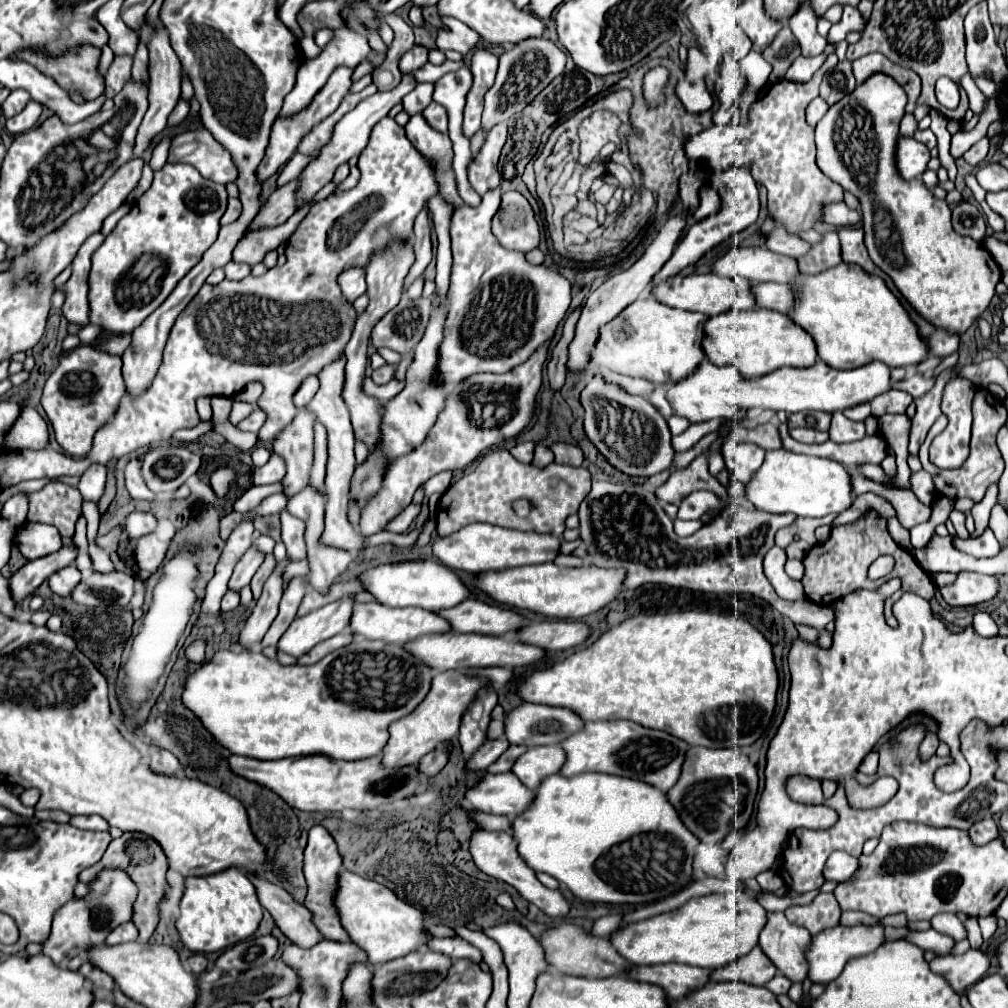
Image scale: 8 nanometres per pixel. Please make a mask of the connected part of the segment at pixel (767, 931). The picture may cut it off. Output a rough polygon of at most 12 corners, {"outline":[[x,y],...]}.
{"outline":[[767,912],[759,946],[791,982],[807,978],[811,934]]}

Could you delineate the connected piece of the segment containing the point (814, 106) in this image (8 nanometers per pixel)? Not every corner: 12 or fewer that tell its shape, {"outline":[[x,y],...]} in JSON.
{"outline":[[815,98],[807,108],[807,124],[817,126],[829,106]]}

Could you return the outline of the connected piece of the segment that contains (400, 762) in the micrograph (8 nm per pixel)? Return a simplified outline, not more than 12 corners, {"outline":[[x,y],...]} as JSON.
{"outline":[[433,678],[425,700],[389,728],[385,768],[403,768],[459,734],[487,678]]}

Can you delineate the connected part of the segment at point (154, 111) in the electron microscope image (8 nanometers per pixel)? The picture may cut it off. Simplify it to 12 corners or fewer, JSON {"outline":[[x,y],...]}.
{"outline":[[165,28],[139,34],[149,46],[151,106],[133,154],[167,126],[181,96],[181,62]]}

